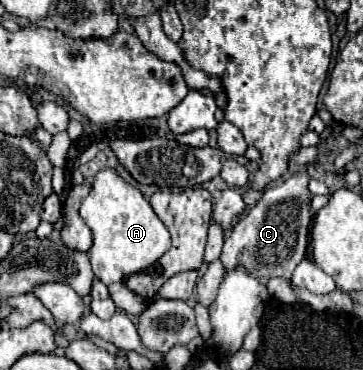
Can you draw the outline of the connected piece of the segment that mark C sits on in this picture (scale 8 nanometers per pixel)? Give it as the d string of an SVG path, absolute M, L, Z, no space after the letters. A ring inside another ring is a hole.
M297 172L283 184L265 190L253 210L249 210L249 214L245 214L245 218L241 218L241 222L235 226L231 238L225 240L221 254L225 270L229 270L229 266L235 266L237 262L245 262L245 268L251 274L257 274L257 278L291 278L291 272L307 254L309 230L313 222L311 192L307 184L309 174Z

